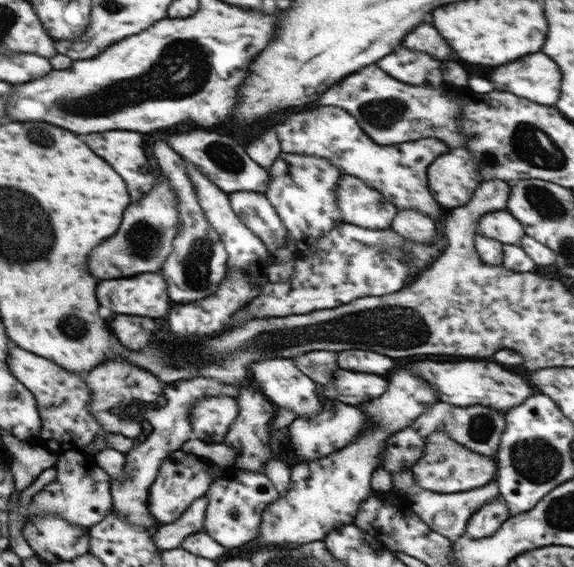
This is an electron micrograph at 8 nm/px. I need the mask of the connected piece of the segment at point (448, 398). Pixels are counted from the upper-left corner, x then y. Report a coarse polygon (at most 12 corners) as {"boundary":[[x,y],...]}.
{"boundary":[[420,362],[454,406],[506,414],[538,393],[494,362]]}

